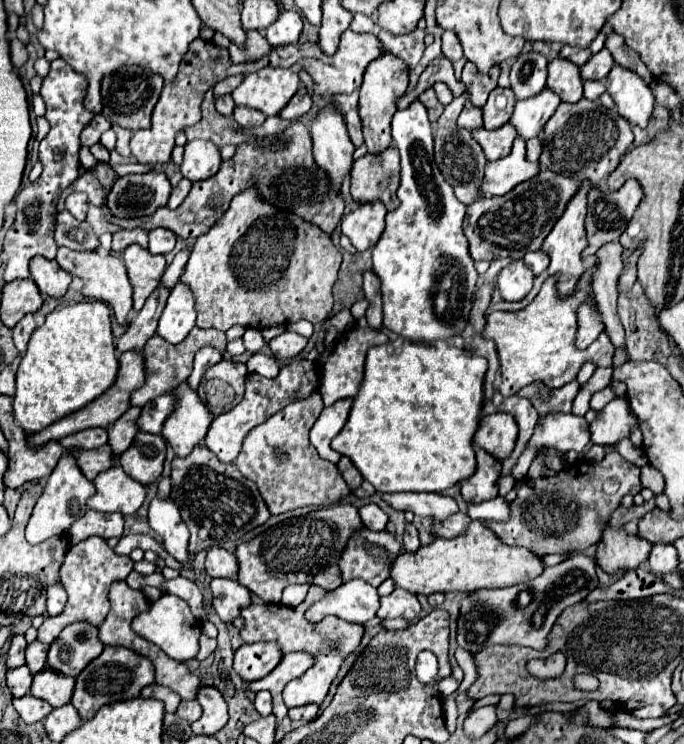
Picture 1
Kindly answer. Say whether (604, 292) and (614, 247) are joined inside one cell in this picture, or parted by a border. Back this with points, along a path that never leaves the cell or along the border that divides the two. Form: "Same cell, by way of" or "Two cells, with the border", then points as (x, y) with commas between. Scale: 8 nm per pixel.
Same cell, by way of (600, 288)

